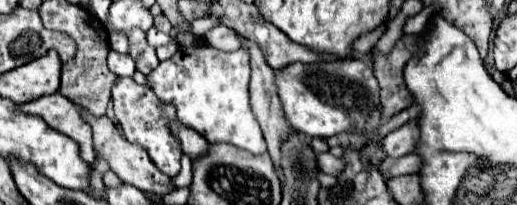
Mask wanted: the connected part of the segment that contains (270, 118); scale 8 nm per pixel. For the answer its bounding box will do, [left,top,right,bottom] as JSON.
[239,34,289,174]

